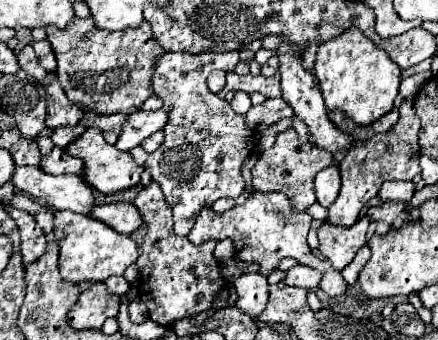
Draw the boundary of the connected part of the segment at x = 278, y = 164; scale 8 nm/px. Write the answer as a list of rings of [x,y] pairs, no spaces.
[[[287,128],[277,136],[271,148],[263,150],[261,158],[253,166],[253,188],[257,192],[283,192],[291,200],[293,210],[303,212],[307,206],[315,202],[315,188],[313,188],[315,174],[331,164],[333,164],[333,154],[313,144],[303,144],[297,132],[293,128]]]

